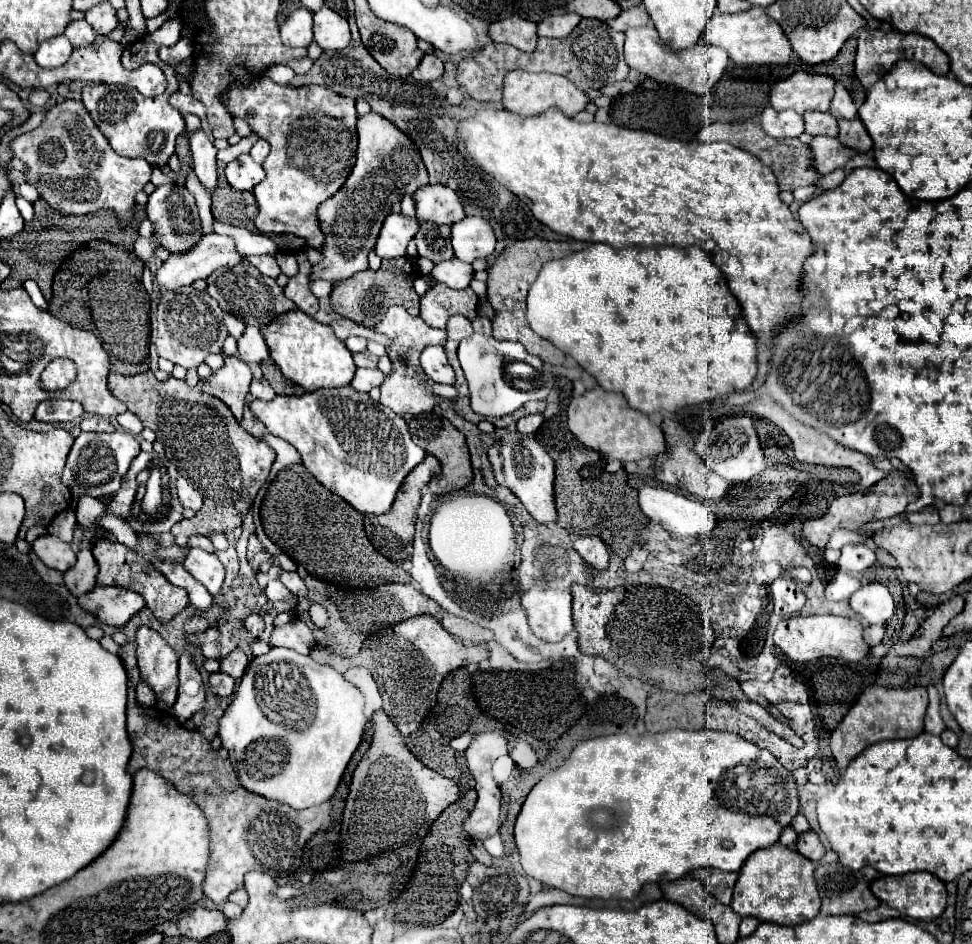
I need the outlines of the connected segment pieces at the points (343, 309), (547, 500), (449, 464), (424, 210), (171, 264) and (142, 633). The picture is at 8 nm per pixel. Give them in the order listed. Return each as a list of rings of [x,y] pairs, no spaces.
[[[390,258],[390,260],[382,260],[382,266],[378,272],[372,272],[372,270],[364,270],[364,272],[356,272],[352,278],[348,280],[342,280],[342,282],[336,282],[332,294],[330,294],[330,306],[336,314],[356,322],[356,324],[362,324],[362,326],[368,326],[372,328],[374,324],[378,324],[386,310],[390,306],[404,306],[412,316],[418,314],[418,302],[420,302],[420,296],[414,292],[412,284],[414,280],[420,276],[420,272],[416,270],[414,272],[414,266],[410,262],[410,258]]]
[[[508,432],[500,442],[496,442],[488,450],[488,458],[496,482],[510,488],[536,522],[540,524],[556,522],[558,516],[554,504],[554,460],[532,436],[520,436],[518,432]]]
[[[420,414],[420,416],[414,416],[408,422],[408,428],[410,428],[412,440],[420,448],[424,448],[428,454],[436,456],[438,462],[440,462],[440,466],[442,466],[442,472],[436,478],[436,482],[428,484],[428,488],[430,488],[432,494],[448,494],[452,490],[466,488],[472,482],[472,466],[470,466],[470,454],[468,454],[466,440],[464,440],[462,432],[456,430],[446,418],[436,416],[436,414]]]
[[[426,184],[418,188],[412,198],[420,222],[452,226],[456,220],[464,218],[458,194],[444,184]]]
[[[206,234],[202,236],[200,244],[196,244],[196,248],[192,252],[186,252],[184,256],[170,256],[162,268],[156,272],[154,280],[160,288],[160,292],[168,292],[168,290],[178,290],[182,286],[190,286],[194,280],[198,278],[208,278],[214,270],[226,266],[232,268],[234,264],[238,264],[242,260],[242,256],[238,254],[234,240],[230,236],[220,236],[220,234]]]
[[[140,626],[136,632],[136,656],[140,678],[152,688],[156,702],[172,706],[178,696],[178,656],[166,644],[166,640],[150,630]]]

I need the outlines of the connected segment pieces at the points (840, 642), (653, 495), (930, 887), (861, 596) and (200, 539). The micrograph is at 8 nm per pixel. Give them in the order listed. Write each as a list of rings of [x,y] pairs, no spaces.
[[[794,616],[776,626],[774,644],[792,662],[812,662],[824,656],[842,658],[848,662],[860,662],[868,654],[868,644],[862,640],[862,626],[858,620],[842,616]]]
[[[652,486],[640,488],[638,504],[640,504],[640,510],[650,520],[660,524],[666,532],[670,532],[676,538],[700,538],[700,536],[712,532],[712,528],[716,526],[716,516],[712,516],[712,510],[708,506],[704,506],[700,500],[692,500],[692,498],[686,498],[678,492],[670,492],[664,488],[652,488]]]
[[[910,872],[902,876],[880,876],[872,882],[872,894],[886,902],[890,908],[898,910],[902,916],[908,916],[912,920],[934,920],[938,918],[946,908],[946,886],[930,872]]]
[[[872,582],[852,594],[850,608],[870,624],[884,624],[894,614],[894,600],[886,586]]]
[[[202,535],[191,536],[188,541],[188,546],[190,548],[194,548],[194,547],[201,548],[210,553],[214,553],[216,551],[212,542],[210,542],[210,539]]]

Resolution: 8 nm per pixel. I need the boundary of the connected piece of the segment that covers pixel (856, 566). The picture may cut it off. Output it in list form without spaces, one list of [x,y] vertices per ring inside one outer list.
[[[848,544],[842,548],[838,568],[846,572],[864,572],[876,562],[872,550],[866,550],[866,544]]]

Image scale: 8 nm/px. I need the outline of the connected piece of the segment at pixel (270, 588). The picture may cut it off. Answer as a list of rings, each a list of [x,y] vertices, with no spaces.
[[[270,580],[266,586],[266,596],[270,602],[290,602],[292,594],[280,580]]]

